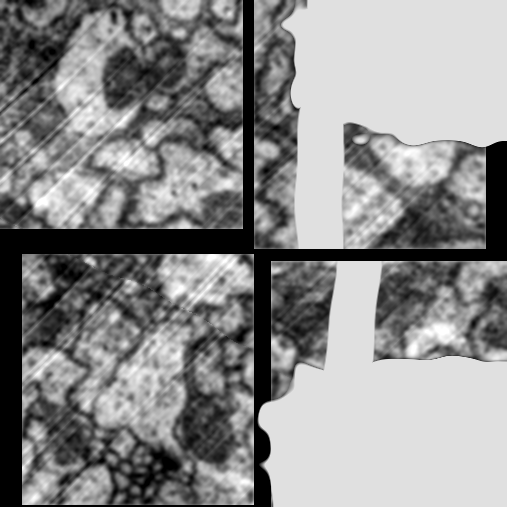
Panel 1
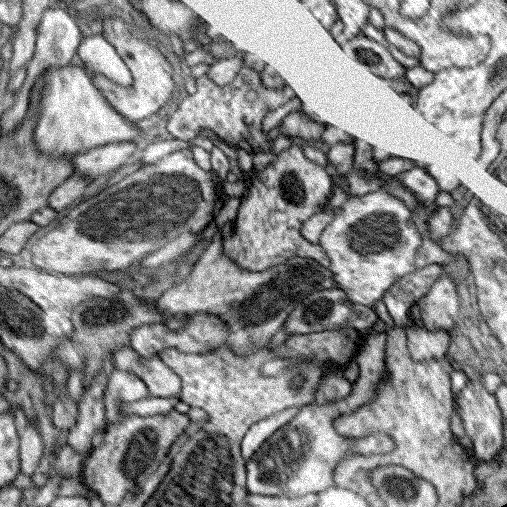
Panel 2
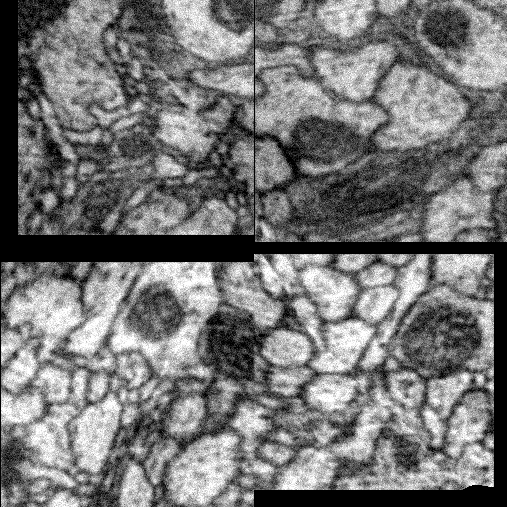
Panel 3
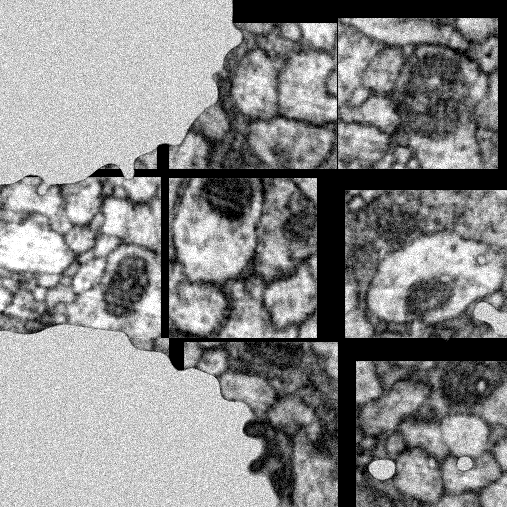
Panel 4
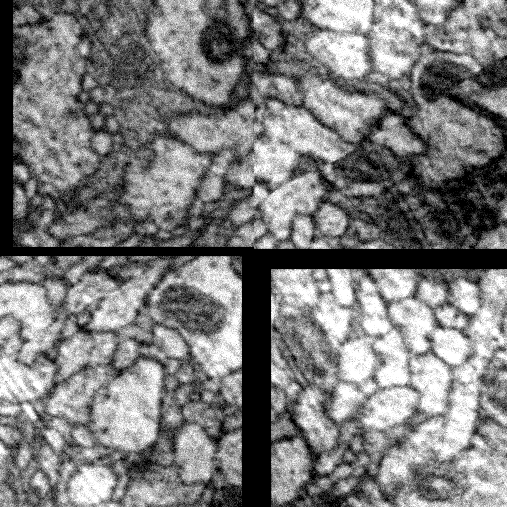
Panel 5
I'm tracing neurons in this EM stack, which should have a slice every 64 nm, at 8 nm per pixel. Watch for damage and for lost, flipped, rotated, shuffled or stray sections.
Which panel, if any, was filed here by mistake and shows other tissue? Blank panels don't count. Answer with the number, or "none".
2

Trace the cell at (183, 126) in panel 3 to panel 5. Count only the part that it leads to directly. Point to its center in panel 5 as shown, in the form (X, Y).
(160, 185)

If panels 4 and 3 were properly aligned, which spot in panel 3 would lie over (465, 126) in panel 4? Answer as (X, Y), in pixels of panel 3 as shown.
(470, 308)

